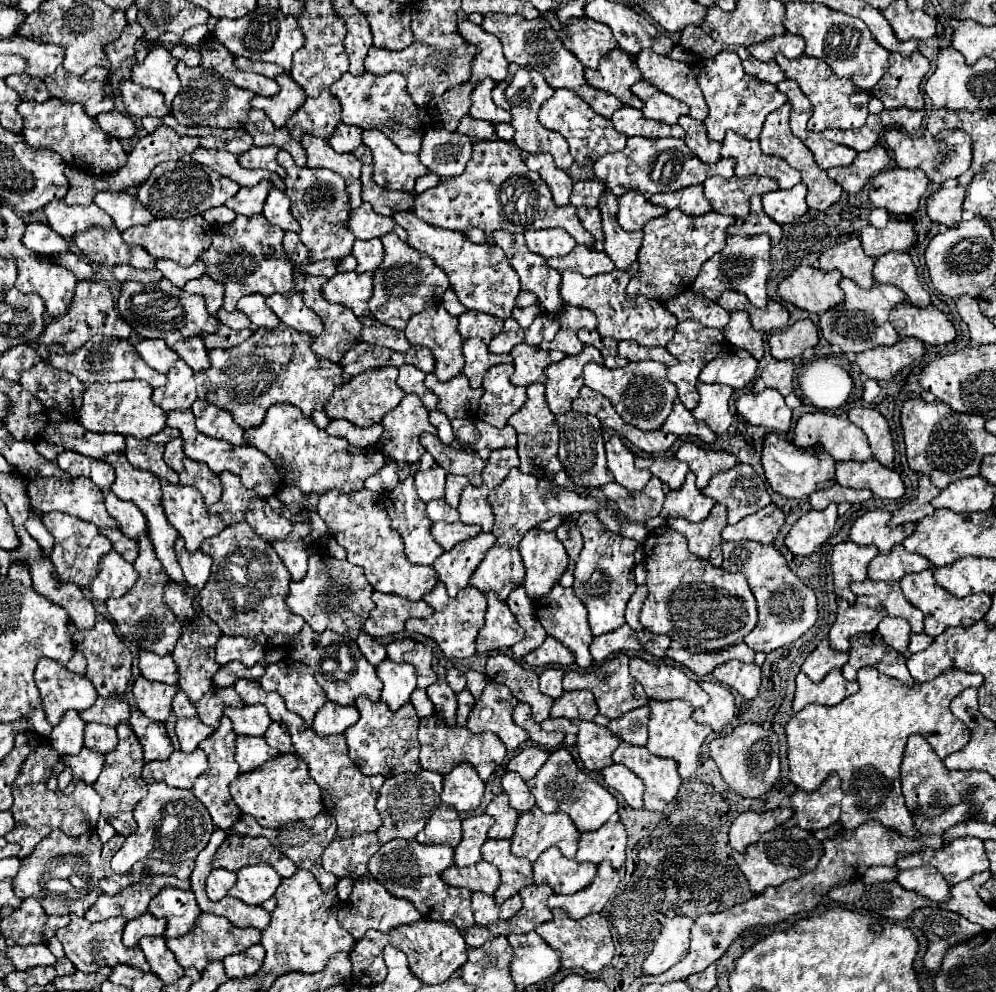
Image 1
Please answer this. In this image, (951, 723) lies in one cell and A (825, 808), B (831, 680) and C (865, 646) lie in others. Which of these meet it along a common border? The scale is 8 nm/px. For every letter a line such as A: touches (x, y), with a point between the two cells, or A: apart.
A: touches (820, 786)
B: touches (830, 705)
C: touches (885, 674)

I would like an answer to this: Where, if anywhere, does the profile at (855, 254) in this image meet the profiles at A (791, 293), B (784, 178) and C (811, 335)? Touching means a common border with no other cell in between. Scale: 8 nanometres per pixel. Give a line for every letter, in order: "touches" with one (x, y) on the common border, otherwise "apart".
A: touches (831, 270)
B: apart
C: apart

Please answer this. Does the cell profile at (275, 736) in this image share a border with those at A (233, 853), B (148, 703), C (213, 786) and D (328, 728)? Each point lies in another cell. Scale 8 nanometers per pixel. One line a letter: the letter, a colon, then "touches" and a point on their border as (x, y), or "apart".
A: apart
B: apart
C: apart
D: apart

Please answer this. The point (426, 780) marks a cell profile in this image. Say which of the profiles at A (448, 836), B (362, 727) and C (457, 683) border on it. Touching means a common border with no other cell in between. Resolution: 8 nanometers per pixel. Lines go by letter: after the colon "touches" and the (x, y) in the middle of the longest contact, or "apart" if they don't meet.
A: touches (428, 820)
B: touches (403, 773)
C: apart

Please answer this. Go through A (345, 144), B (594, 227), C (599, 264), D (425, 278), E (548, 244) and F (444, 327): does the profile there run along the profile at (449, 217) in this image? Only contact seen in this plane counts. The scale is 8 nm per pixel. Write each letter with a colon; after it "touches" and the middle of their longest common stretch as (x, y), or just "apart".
A: apart
B: touches (583, 225)
C: touches (586, 246)
D: apart
E: touches (555, 228)
F: apart

